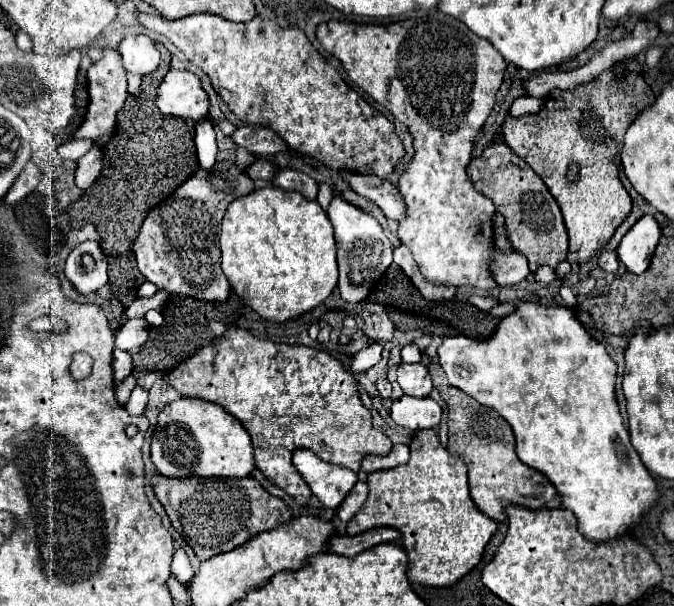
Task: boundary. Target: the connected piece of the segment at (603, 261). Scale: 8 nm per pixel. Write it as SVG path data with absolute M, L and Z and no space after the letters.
M604 251L604 253L600 253L600 257L598 257L598 267L604 269L606 273L616 273L618 267L620 267L616 253L614 253L614 251Z

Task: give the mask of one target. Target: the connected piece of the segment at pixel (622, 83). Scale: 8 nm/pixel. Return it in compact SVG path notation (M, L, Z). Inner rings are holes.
M612 67L574 89L554 89L538 113L526 113L502 125L504 141L530 163L558 201L568 227L572 265L600 251L632 209L632 199L618 177L620 151L626 129L652 101L654 93L640 73L626 69L618 77Z

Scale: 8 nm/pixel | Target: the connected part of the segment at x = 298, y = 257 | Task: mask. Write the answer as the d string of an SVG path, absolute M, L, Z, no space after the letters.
M264 187L250 195L238 197L230 203L220 235L222 271L236 295L244 297L248 305L268 321L288 321L304 311L320 305L338 285L338 265L334 233L326 211L314 199L306 199L298 191L282 191L278 187Z

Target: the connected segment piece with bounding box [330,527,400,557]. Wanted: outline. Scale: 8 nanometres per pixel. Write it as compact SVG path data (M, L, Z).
M376 527L376 529L370 529L370 531L364 531L360 535L342 535L342 537L334 537L330 541L330 551L338 553L338 555L344 555L344 557L354 557L358 555L360 551L366 551L374 545L380 545L380 543L398 543L400 541L400 531L396 529L390 529L390 527Z

